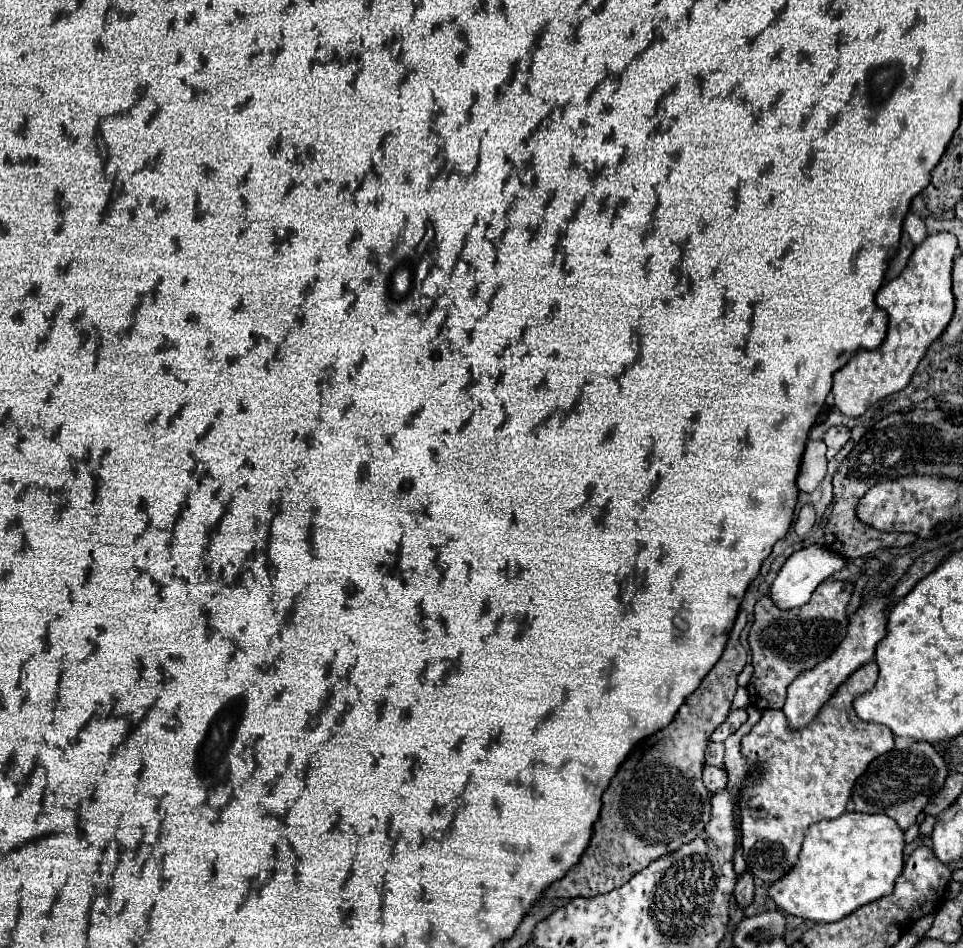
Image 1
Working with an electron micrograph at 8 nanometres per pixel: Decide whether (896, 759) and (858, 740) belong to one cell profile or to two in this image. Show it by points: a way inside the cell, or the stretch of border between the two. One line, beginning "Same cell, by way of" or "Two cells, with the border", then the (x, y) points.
Two cells, with the border (850, 809), (853, 786), (861, 777), (861, 774), (865, 772), (866, 767), (869, 767), (869, 764), (875, 758), (894, 749)

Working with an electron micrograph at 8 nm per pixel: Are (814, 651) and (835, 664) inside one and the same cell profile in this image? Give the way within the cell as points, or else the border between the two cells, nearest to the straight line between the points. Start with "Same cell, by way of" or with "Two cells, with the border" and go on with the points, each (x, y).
Two cells, with the border (800, 675), (807, 670), (812, 670), (819, 662), (825, 661), (825, 658), (828, 658), (833, 653), (833, 650), (840, 646), (843, 638), (845, 638)

